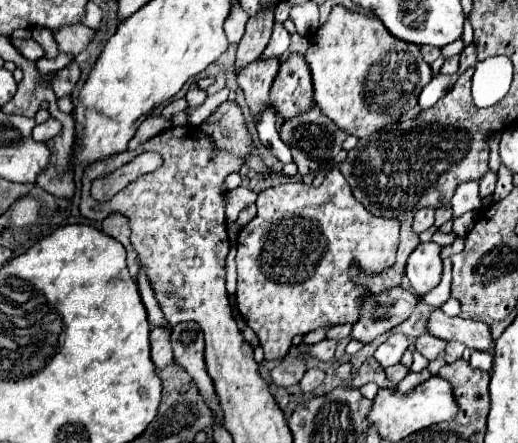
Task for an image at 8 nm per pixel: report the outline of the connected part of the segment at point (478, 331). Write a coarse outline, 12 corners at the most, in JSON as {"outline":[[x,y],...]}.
{"outline":[[432,311],[426,331],[470,349],[494,347],[486,323]]}

